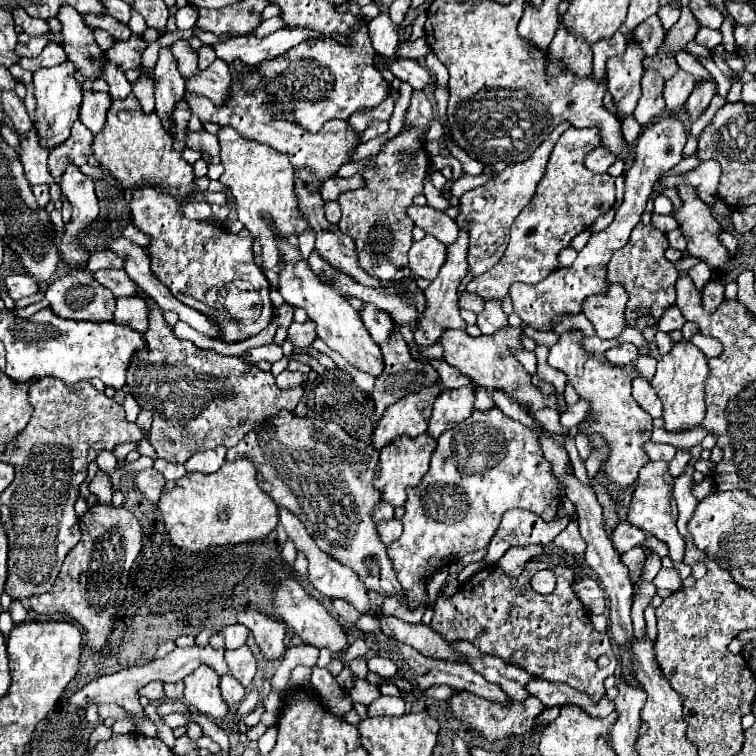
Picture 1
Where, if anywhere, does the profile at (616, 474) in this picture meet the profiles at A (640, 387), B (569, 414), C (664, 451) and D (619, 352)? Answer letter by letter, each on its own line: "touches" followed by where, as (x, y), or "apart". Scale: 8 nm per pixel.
A: touches (638, 403)
B: touches (586, 411)
C: touches (644, 451)
D: touches (609, 361)

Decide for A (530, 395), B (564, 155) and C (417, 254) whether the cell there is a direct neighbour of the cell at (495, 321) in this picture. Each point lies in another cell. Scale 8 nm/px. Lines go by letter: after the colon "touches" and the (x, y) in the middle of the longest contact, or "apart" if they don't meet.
A: touches (494, 331)
B: touches (493, 299)
C: apart

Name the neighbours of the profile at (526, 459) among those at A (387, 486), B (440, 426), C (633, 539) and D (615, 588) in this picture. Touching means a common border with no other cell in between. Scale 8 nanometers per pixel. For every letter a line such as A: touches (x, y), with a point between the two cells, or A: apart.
A: touches (423, 476)
B: touches (455, 424)
C: apart
D: touches (547, 460)

